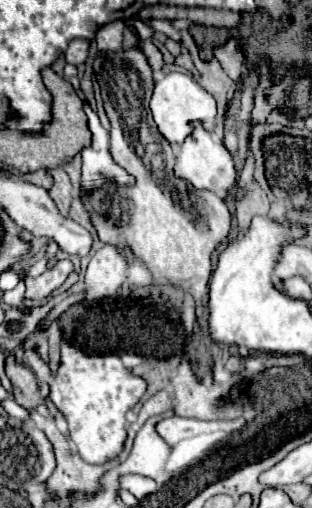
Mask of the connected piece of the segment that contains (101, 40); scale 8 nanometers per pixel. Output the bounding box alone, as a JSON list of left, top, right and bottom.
[96,20,124,50]

